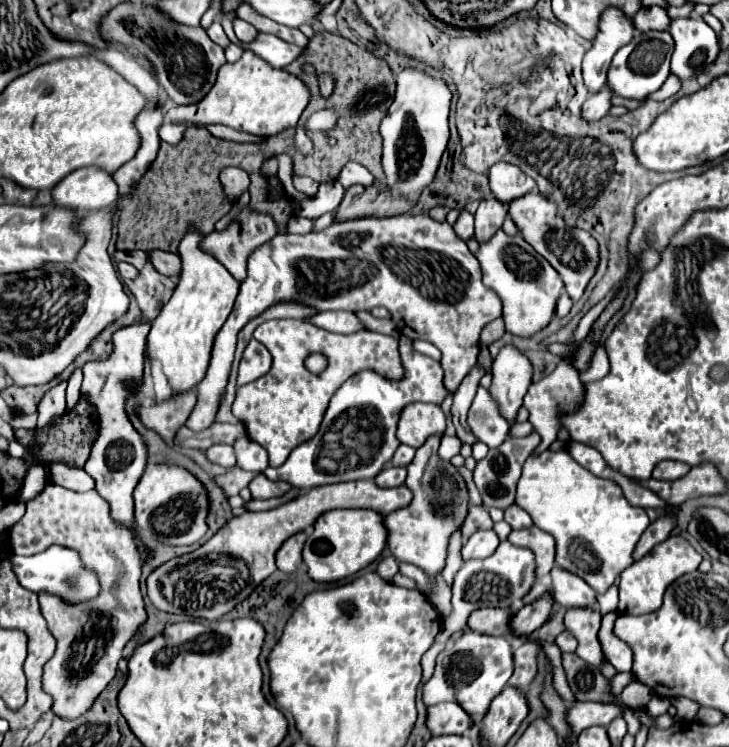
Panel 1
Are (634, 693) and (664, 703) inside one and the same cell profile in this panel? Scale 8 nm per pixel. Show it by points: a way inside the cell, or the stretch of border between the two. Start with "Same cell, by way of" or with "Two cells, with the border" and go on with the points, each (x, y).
Two cells, with the border (644, 710), (646, 708), (646, 705), (652, 699), (653, 694)

